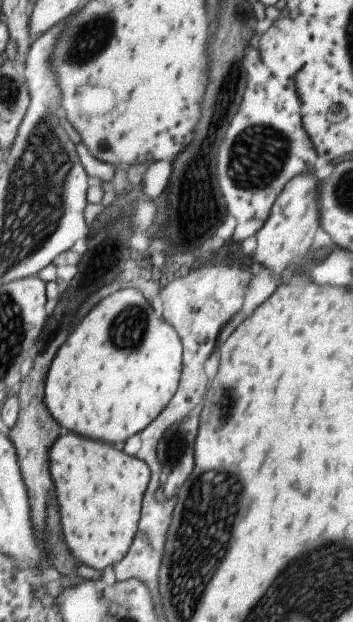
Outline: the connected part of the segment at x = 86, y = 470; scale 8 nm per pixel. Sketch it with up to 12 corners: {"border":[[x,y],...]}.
{"border":[[67,433],[51,449],[63,531],[101,571],[130,554],[149,465]]}

